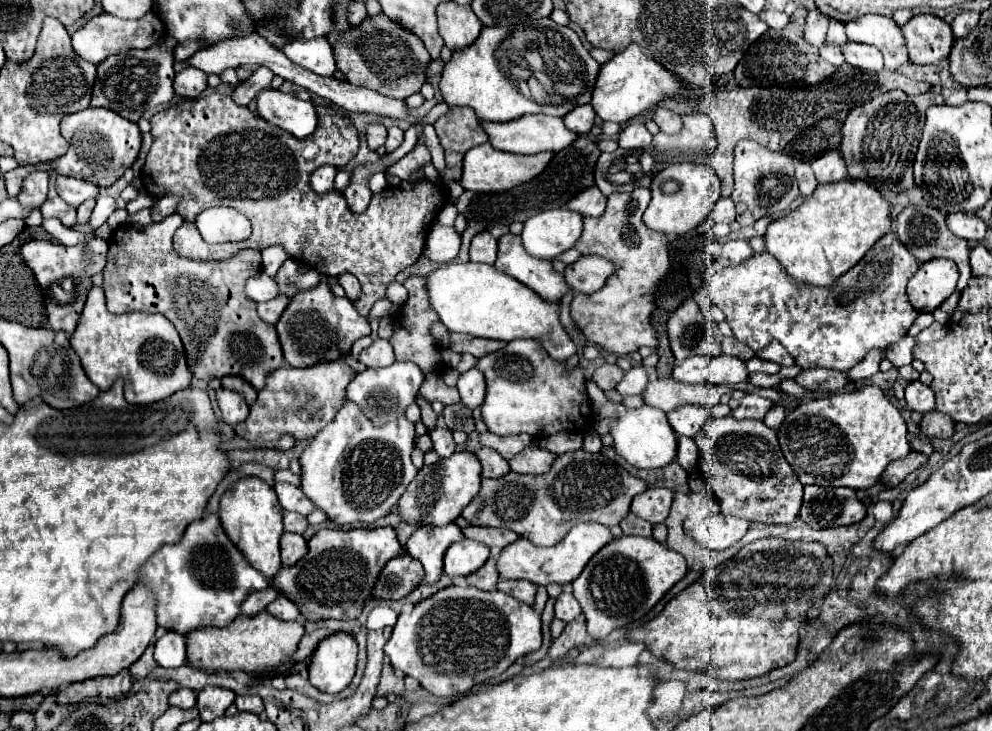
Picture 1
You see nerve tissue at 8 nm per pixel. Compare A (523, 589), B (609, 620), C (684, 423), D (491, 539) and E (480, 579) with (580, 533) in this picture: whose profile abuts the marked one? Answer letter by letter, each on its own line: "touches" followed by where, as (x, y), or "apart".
A: touches (519, 579)
B: touches (591, 558)
C: apart
D: touches (510, 544)
E: touches (497, 569)

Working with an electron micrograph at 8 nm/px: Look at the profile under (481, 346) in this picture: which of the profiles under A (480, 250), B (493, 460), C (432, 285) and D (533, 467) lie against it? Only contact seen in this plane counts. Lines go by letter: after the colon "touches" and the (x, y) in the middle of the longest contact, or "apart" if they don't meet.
A: apart
B: apart
C: touches (490, 338)
D: apart

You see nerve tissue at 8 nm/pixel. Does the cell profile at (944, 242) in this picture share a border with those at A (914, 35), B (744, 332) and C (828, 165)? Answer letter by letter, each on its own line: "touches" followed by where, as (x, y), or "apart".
A: apart
B: touches (906, 246)
C: apart

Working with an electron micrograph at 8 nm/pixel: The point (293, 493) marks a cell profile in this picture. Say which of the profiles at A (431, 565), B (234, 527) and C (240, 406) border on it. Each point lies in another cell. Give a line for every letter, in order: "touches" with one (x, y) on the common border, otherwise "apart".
A: apart
B: touches (277, 498)
C: apart

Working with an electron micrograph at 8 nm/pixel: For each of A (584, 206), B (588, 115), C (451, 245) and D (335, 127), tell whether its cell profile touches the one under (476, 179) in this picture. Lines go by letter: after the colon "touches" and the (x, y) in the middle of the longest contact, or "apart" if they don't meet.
A: apart
B: apart
C: apart
D: touches (465, 153)

